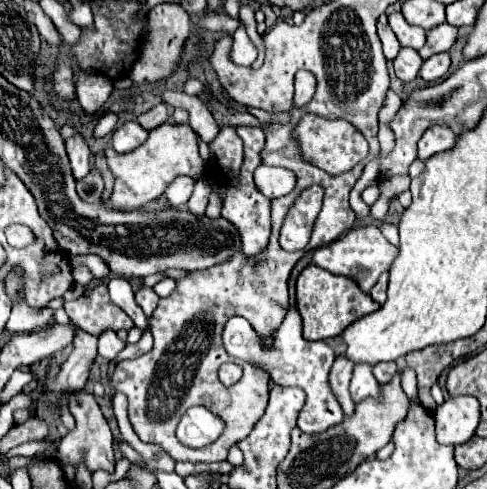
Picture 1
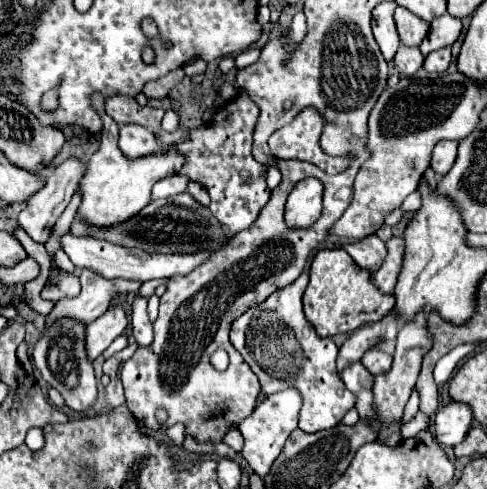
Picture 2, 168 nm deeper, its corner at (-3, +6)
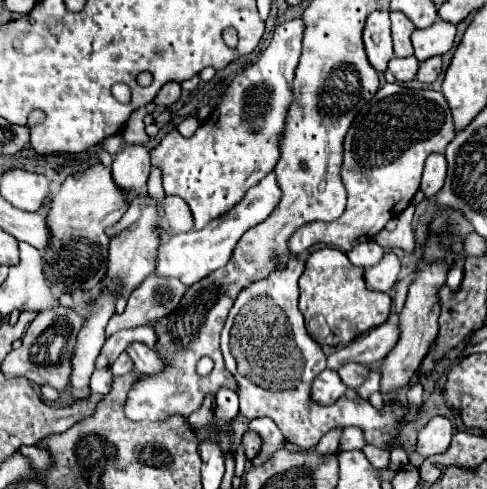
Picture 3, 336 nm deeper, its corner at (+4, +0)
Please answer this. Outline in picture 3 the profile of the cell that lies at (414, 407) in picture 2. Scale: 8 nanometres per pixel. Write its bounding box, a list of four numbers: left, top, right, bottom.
[388,442,408,472]

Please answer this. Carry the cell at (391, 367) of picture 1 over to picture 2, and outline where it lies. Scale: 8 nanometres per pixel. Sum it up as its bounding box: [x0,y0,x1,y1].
[363,350,391,376]

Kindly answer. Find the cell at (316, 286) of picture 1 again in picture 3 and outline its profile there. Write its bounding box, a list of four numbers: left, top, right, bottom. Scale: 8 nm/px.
[298,248,392,346]

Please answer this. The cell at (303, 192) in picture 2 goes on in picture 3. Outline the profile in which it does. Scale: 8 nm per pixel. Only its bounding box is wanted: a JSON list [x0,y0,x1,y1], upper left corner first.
[288,82,456,254]

